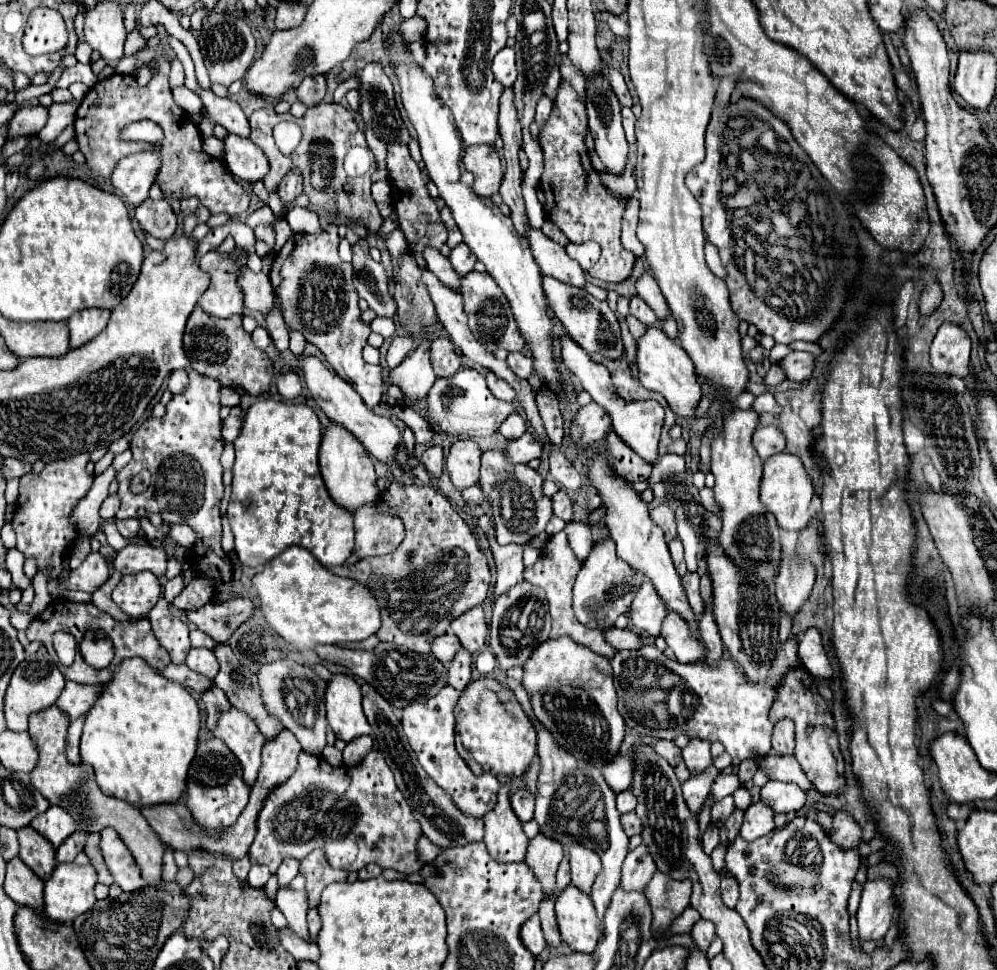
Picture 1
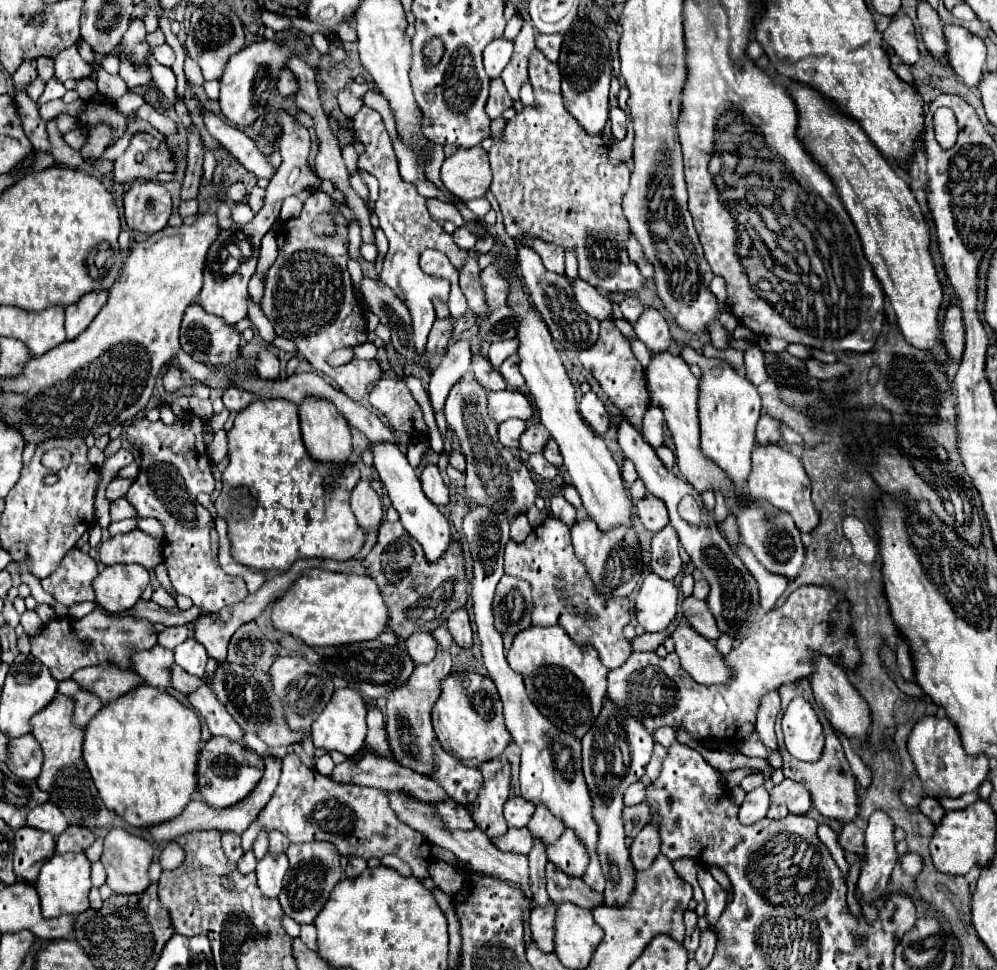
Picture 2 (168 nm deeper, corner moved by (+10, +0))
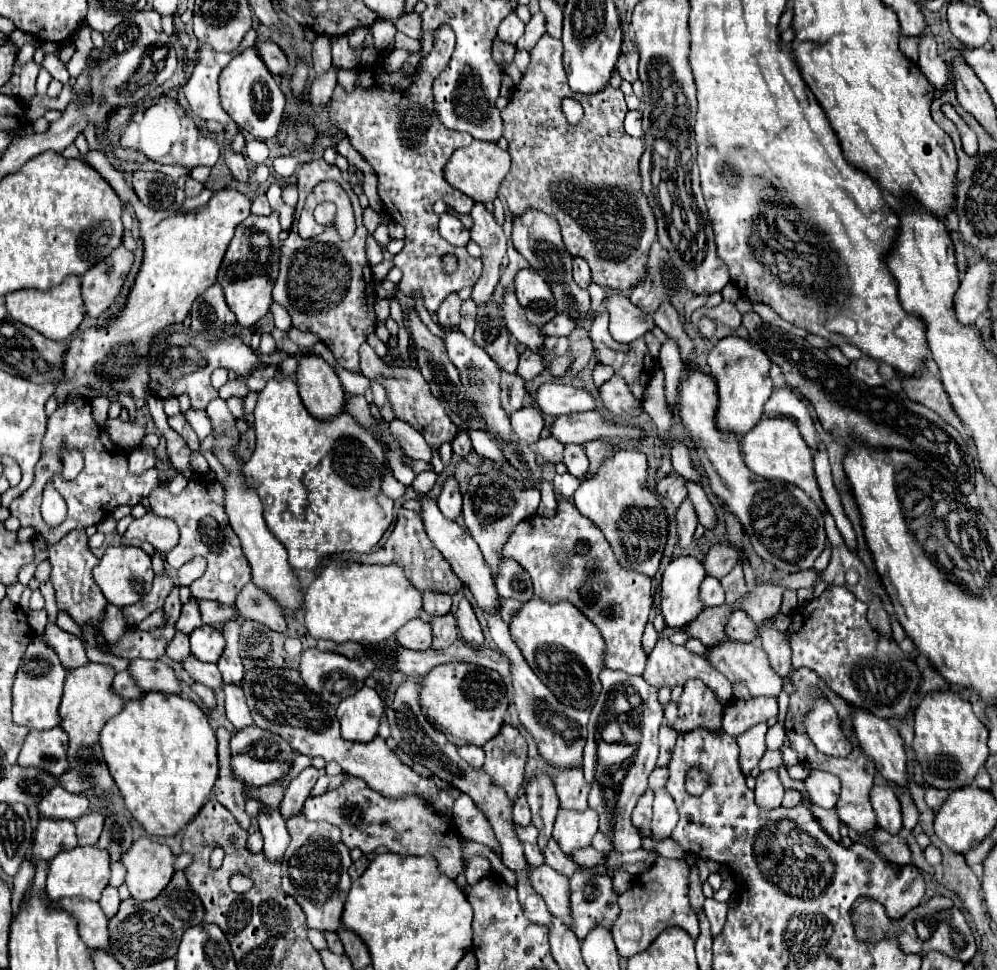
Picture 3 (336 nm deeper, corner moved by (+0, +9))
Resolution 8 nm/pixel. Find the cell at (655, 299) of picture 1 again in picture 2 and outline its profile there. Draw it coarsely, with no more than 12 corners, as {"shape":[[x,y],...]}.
{"shape":[[645,307],[633,329],[651,353],[669,349],[669,325]]}

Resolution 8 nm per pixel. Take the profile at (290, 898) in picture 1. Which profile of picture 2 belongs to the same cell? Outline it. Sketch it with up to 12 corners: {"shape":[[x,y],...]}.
{"shape":[[285,855],[257,863],[263,897],[277,899],[289,869]]}

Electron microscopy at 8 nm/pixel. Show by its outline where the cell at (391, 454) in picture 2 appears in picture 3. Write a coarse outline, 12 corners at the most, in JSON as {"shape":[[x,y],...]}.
{"shape":[[421,496],[425,532],[485,616],[499,610],[477,542]]}

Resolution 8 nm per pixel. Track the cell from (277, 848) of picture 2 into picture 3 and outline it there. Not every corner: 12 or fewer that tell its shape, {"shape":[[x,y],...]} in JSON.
{"shape":[[309,766],[291,780],[281,802],[285,818],[301,810],[319,778]]}

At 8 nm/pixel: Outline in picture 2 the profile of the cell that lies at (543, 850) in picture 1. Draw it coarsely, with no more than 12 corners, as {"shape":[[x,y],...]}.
{"shape":[[545,805],[529,821],[531,837],[543,845],[555,843],[563,823]]}

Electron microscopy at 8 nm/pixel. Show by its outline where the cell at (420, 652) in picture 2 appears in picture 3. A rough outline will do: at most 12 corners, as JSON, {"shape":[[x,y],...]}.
{"shape":[[419,618],[395,632],[409,650],[431,646],[431,626]]}

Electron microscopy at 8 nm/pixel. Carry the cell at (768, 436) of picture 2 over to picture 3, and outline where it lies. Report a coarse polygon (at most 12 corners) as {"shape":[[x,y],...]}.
{"shape":[[775,388],[767,418],[789,418],[805,444],[817,450],[807,406],[789,390]]}

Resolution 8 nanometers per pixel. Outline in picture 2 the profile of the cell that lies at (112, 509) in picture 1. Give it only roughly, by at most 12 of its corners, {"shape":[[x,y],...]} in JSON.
{"shape":[[113,479],[105,489],[107,501],[121,499],[133,479]]}

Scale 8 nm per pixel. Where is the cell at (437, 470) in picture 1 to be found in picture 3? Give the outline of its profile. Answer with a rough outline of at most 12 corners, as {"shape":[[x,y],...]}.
{"shape":[[453,476],[441,486],[437,504],[445,518],[459,520],[461,490]]}

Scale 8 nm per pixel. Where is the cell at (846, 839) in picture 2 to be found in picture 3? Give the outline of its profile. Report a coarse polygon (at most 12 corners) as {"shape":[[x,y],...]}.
{"shape":[[883,828],[871,832],[873,844],[893,864],[909,864],[905,836]]}

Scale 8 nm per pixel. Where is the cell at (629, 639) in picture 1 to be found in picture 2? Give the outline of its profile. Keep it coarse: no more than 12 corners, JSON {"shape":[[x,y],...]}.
{"shape":[[669,631],[631,639],[633,651],[655,651]]}

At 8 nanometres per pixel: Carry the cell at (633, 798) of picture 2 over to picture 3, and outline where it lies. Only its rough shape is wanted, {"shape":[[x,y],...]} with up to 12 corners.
{"shape":[[667,766],[655,768],[649,776],[649,788],[661,788],[669,778]]}

